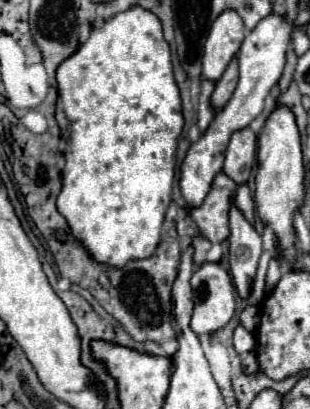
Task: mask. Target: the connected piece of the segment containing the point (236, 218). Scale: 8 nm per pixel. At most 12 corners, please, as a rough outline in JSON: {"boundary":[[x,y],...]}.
{"boundary":[[230,204],[230,274],[242,300],[262,254],[262,238]]}

